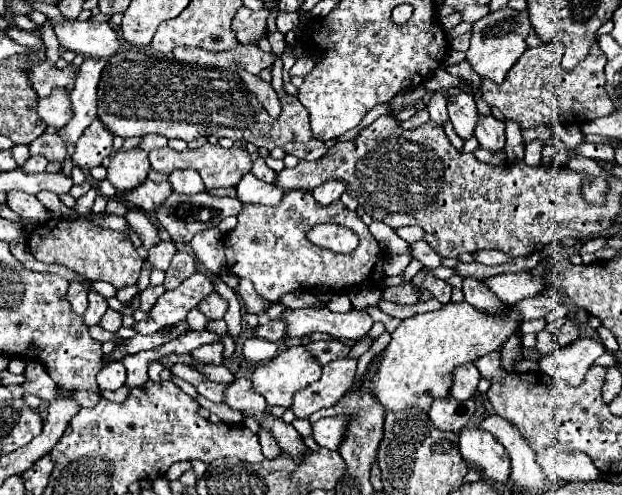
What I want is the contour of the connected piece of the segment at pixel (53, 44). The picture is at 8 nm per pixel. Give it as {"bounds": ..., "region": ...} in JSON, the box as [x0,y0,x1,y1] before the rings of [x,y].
{"bounds":[42,18,60,65],"region":[[[49,18],[42,25],[42,31],[42,40],[45,46],[46,57],[50,59],[50,63],[54,63],[55,65],[60,57],[60,45],[53,31],[52,24]]]}

